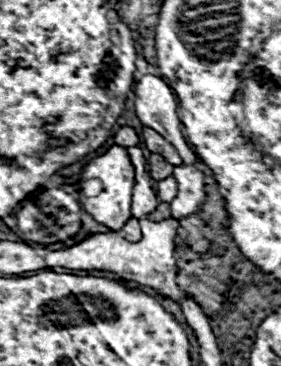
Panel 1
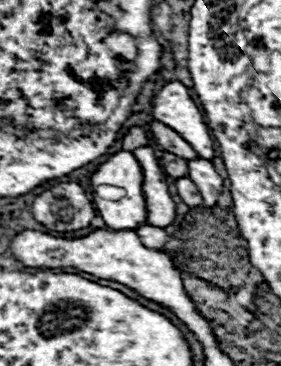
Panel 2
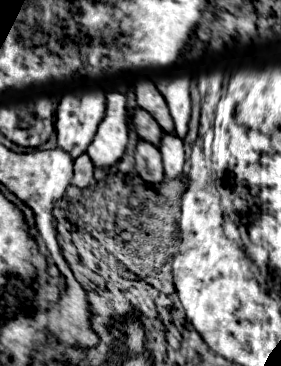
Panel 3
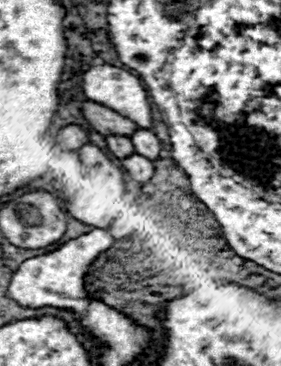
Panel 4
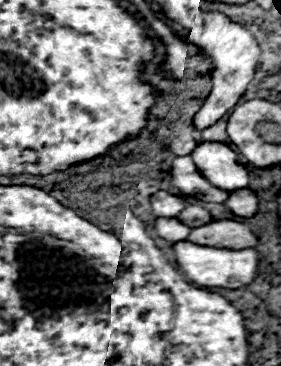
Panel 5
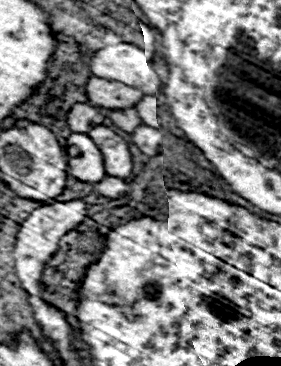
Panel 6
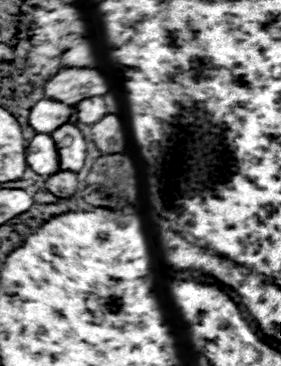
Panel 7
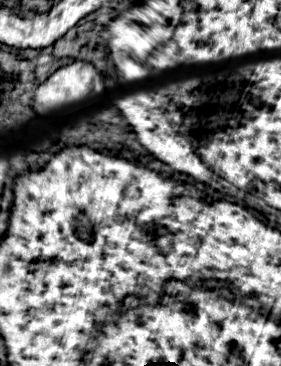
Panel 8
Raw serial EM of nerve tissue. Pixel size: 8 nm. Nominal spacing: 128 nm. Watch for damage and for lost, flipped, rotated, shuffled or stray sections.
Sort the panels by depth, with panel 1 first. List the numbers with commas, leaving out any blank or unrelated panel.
1, 2, 3, 4, 5, 6, 7, 8

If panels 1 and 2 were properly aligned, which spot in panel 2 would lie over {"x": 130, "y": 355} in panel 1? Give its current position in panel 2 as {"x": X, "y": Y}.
{"x": 152, "y": 358}

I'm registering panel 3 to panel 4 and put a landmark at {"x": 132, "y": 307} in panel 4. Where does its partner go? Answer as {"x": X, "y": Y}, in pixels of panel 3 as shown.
{"x": 44, "y": 234}

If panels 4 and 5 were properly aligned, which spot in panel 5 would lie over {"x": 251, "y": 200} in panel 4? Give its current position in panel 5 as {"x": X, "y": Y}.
{"x": 27, "y": 232}

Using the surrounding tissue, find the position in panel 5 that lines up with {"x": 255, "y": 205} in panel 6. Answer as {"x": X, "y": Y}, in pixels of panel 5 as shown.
{"x": 30, "y": 189}

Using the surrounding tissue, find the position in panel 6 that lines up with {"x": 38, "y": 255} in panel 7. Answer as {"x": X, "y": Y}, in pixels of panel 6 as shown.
{"x": 89, "y": 259}

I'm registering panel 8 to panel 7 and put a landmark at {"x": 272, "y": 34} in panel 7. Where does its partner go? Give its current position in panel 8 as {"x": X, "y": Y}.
{"x": 278, "y": 3}

